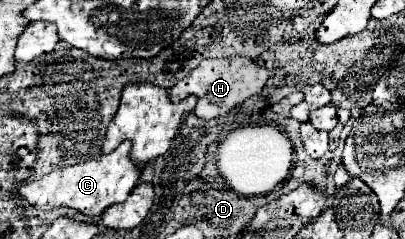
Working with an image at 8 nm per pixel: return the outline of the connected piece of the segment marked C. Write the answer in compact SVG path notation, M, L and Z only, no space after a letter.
M124 140L110 154L96 156L96 158L86 160L82 164L74 164L74 166L64 166L64 168L52 170L50 174L42 176L40 180L24 184L18 192L32 206L42 208L42 210L68 206L68 208L76 208L82 214L90 214L90 216L102 214L108 206L124 202L128 198L128 194L132 192L132 188L140 180L140 168L138 168L136 162L132 162L130 148L132 148L132 144L128 140Z

